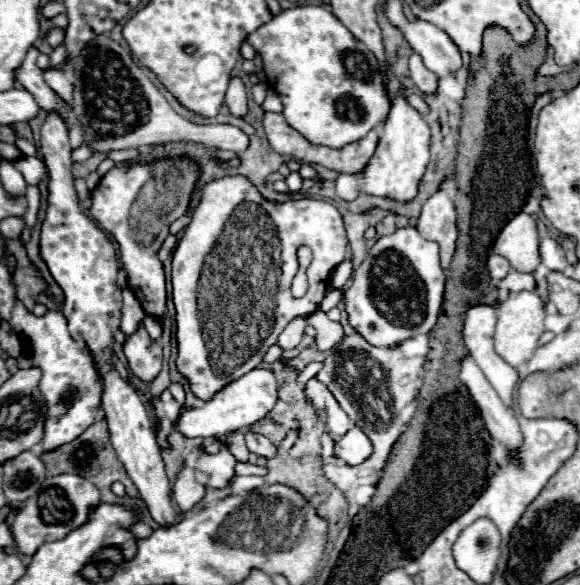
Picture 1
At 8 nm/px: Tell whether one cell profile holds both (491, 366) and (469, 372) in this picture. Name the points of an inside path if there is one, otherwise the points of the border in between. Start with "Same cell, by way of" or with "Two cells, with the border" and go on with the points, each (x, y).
Two cells, with the border (469, 355), (474, 358), (480, 370), (488, 379), (488, 382), (492, 384), (494, 390), (498, 393), (498, 396), (508, 406), (514, 407)

